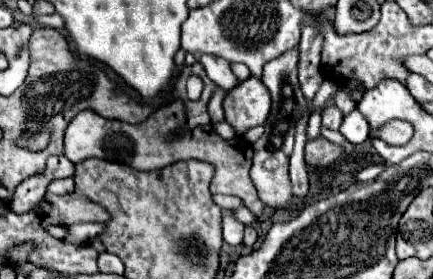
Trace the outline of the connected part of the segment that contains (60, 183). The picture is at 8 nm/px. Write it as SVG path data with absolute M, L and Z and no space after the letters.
M72 178L52 180L48 184L48 192L52 192L52 194L70 194L70 192L74 192L74 180Z

